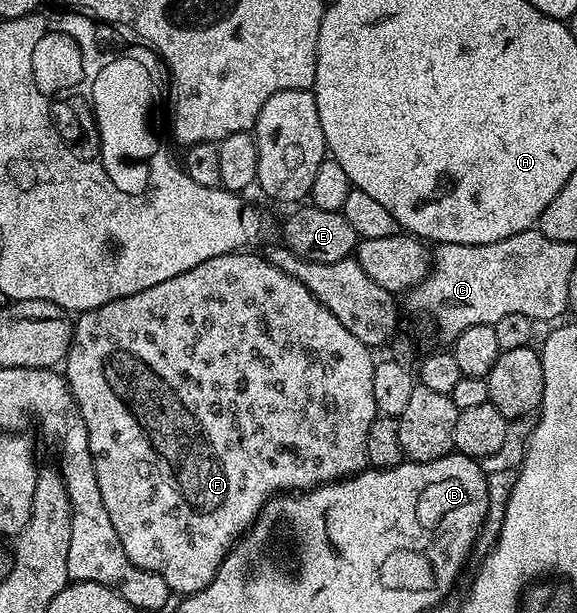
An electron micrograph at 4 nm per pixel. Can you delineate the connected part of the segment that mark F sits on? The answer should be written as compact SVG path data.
M237 252L214 256L214 260L206 260L206 264L198 264L198 268L190 268L190 272L182 272L182 276L174 276L174 280L162 280L162 284L154 284L154 288L142 288L142 292L134 292L134 296L122 296L118 300L110 300L110 304L102 304L93 310L85 310L75 319L72 327L72 343L68 349L68 357L62 363L63 373L68 380L68 387L76 401L76 407L80 410L82 420L86 424L86 432L90 440L90 452L94 460L94 472L98 476L98 488L102 488L102 504L106 504L106 512L110 512L110 524L114 524L114 532L118 532L118 540L122 540L122 548L126 548L126 556L138 568L158 572L162 580L172 589L173 595L187 596L206 588L210 580L218 572L222 560L231 552L241 534L256 521L260 509L268 503L268 499L279 495L281 492L303 492L312 490L316 486L324 486L328 482L339 482L342 478L351 478L359 474L361 470L369 469L368 453L366 452L366 432L370 432L370 424L378 417L374 404L374 368L376 362L372 358L373 351L358 336L352 335L342 320L334 316L324 307L318 299L294 276L286 276L278 268L268 263L267 257L260 258L256 252Z

